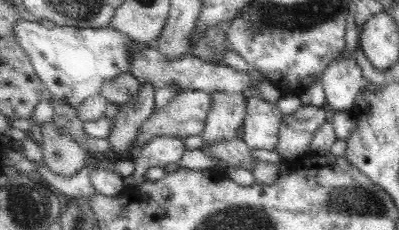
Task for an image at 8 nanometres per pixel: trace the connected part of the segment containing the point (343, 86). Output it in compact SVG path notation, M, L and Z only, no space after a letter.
M341 52L321 76L327 106L333 110L351 112L357 95L367 87L355 54L344 56Z

